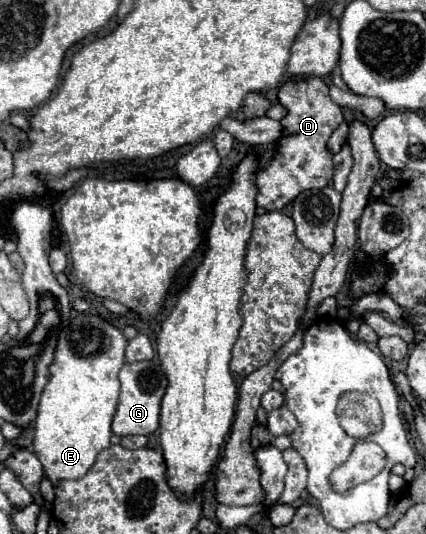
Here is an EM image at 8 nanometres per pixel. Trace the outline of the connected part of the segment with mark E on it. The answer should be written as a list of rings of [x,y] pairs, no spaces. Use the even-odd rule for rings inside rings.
[[[78,314],[76,318],[70,320],[66,328],[62,328],[54,352],[54,362],[48,368],[50,378],[48,384],[44,386],[38,404],[38,416],[34,420],[34,444],[32,444],[32,452],[40,458],[44,474],[54,484],[66,478],[82,478],[92,468],[96,454],[110,446],[110,436],[112,436],[110,424],[118,406],[118,392],[120,392],[118,372],[124,364],[126,344],[128,340],[124,338],[124,334],[96,314]]]

